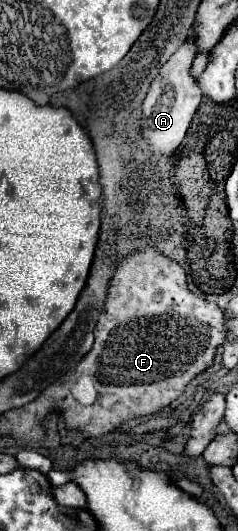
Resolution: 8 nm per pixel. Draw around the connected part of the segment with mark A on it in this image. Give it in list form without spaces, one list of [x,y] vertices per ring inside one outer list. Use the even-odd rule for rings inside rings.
[[[191,37],[183,41],[183,45],[169,57],[169,61],[161,67],[159,75],[151,83],[147,99],[143,103],[143,137],[151,143],[151,147],[161,155],[171,155],[179,143],[185,139],[185,133],[191,125],[191,119],[201,103],[201,87],[197,79],[191,75],[191,65],[197,55],[197,47]],[[167,87],[171,89],[171,97],[165,97]],[[165,97],[165,99],[163,99]]]

